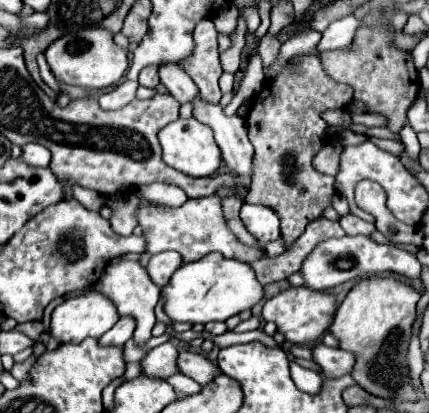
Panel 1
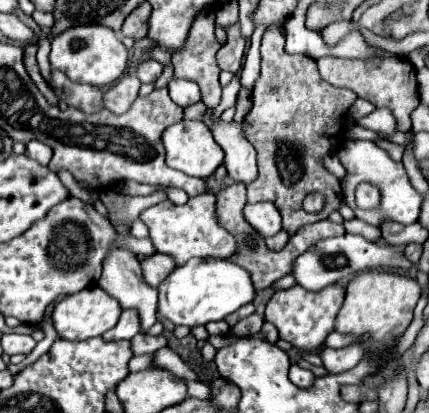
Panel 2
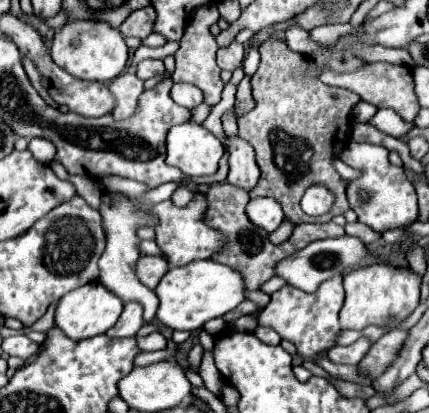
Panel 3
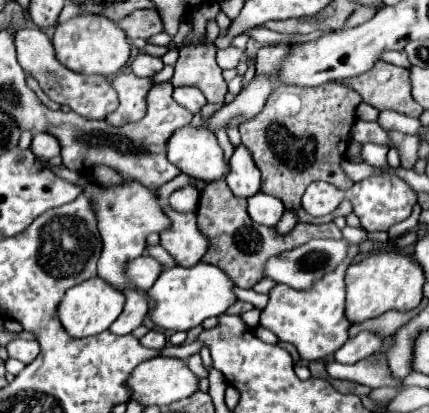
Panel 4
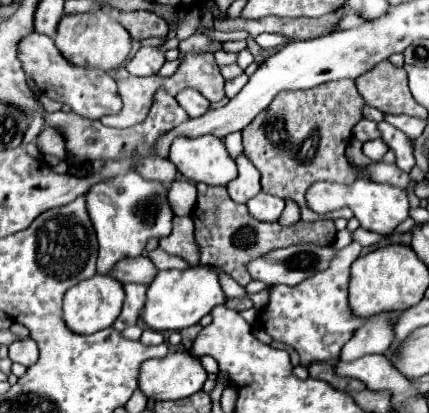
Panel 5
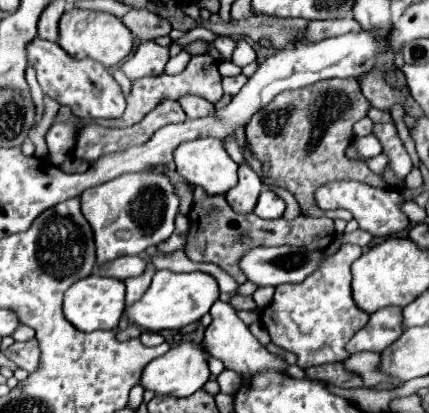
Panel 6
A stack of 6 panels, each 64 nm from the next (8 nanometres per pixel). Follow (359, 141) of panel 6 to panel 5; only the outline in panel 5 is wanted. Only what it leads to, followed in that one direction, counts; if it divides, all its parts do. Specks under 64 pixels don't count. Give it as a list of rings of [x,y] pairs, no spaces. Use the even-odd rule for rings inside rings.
[[[380,138],[368,140],[368,142],[364,142],[364,146],[362,146],[362,152],[374,161],[380,161],[382,156],[386,154],[386,150],[388,150],[388,146],[386,146]]]

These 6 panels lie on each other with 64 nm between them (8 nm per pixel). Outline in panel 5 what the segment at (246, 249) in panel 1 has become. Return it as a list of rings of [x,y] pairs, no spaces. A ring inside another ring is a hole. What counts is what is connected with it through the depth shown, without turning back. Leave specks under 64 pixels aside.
[[[174,216],[172,234],[162,238],[158,242],[158,246],[168,254],[182,256],[192,266],[198,264],[198,248],[196,248],[196,242],[194,242],[192,218],[190,216]]]

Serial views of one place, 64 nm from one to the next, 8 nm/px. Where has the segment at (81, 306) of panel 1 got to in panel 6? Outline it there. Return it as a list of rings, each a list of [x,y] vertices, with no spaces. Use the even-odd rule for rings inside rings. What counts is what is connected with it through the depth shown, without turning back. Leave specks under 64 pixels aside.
[[[88,276],[80,282],[72,284],[64,294],[64,316],[82,332],[92,330],[116,330],[120,324],[120,316],[126,308],[124,304],[126,286],[122,280],[106,278],[106,276]]]

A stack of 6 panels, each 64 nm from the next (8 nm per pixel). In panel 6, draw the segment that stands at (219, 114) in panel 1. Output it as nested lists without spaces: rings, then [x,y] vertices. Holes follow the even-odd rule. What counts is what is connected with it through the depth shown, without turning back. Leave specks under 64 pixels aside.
[[[242,164],[238,168],[238,178],[240,180],[236,188],[226,194],[226,200],[228,204],[232,204],[232,208],[236,208],[236,212],[252,212],[262,190],[262,182],[248,164]]]

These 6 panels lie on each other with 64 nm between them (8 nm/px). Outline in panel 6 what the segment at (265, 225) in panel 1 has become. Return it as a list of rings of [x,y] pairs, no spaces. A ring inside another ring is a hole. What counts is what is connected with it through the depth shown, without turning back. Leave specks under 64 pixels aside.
[[[270,190],[262,192],[254,208],[254,214],[260,218],[280,218],[284,214],[284,200]]]

